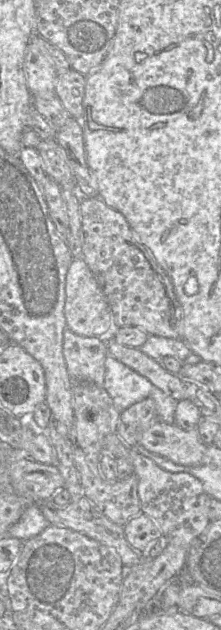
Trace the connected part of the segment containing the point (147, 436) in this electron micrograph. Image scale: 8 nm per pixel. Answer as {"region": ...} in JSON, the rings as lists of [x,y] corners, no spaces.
{"region":[[[155,421],[142,434],[139,445],[146,450],[185,466],[202,463],[205,445],[195,429],[184,430],[176,424]]]}

